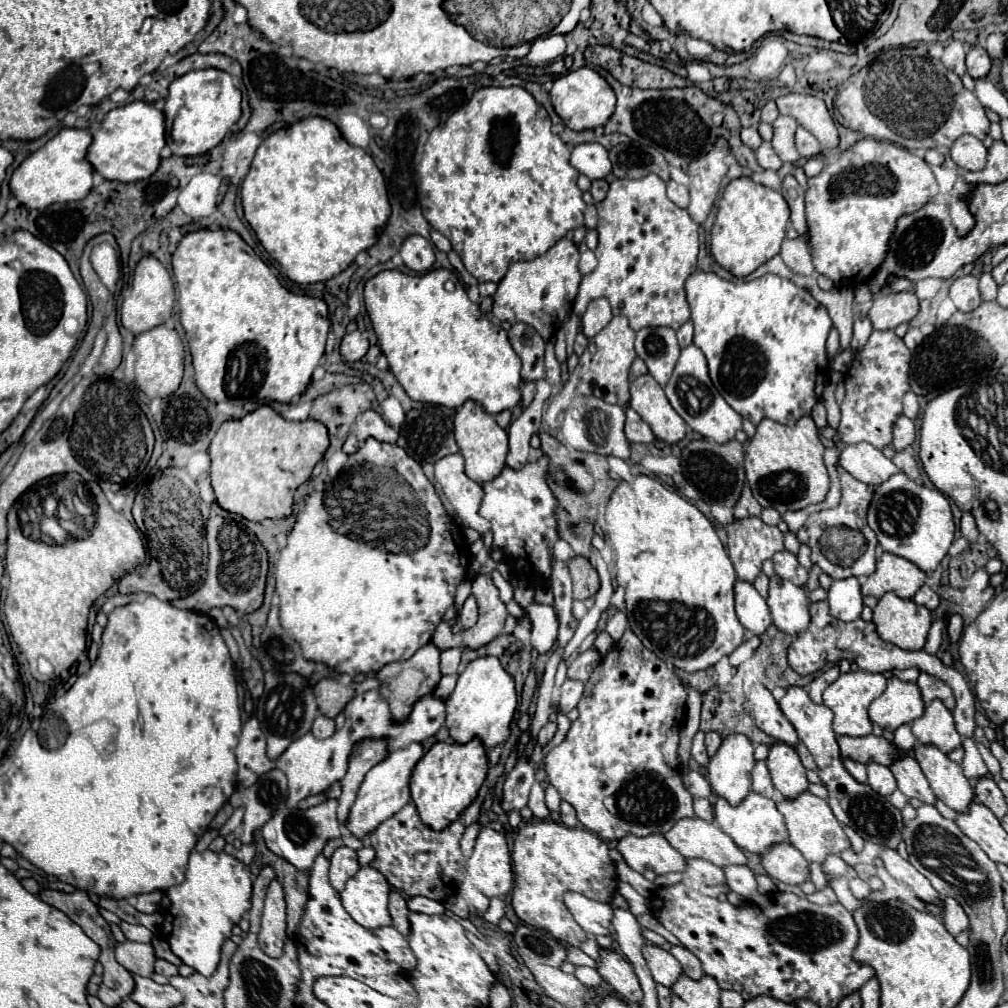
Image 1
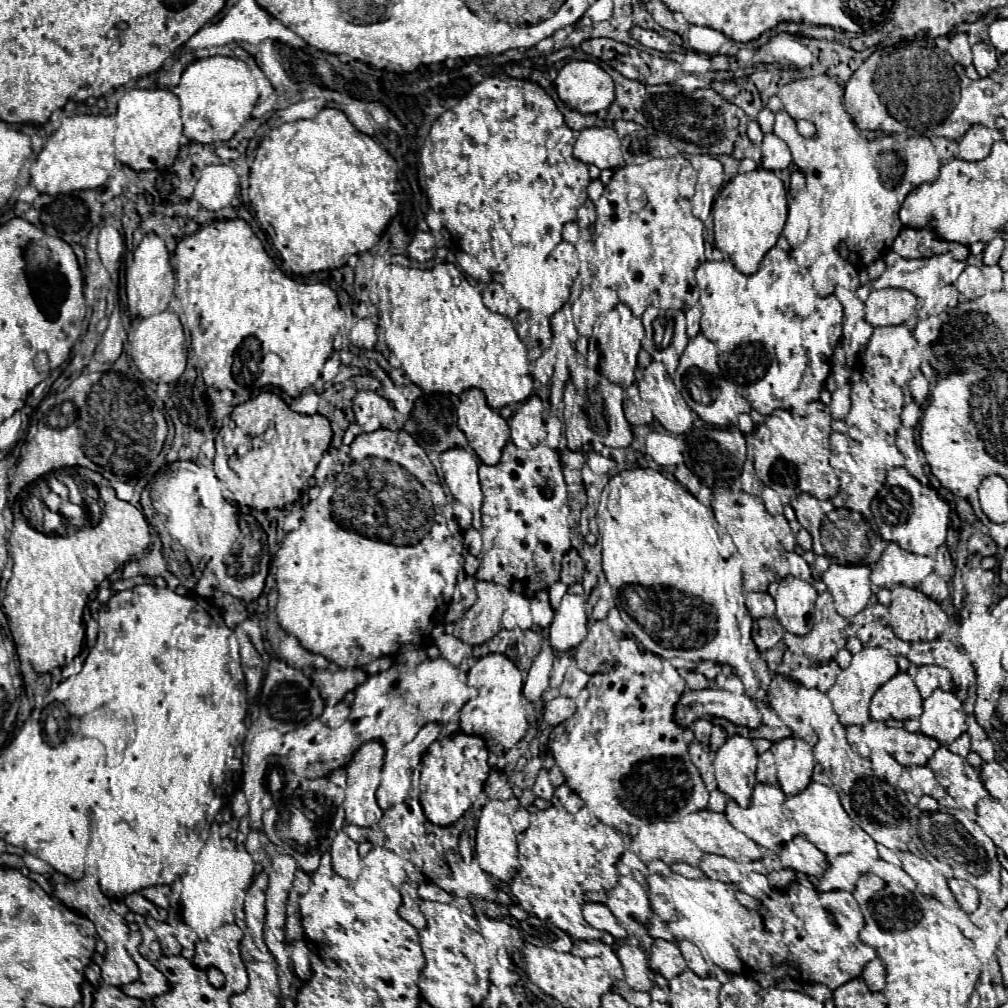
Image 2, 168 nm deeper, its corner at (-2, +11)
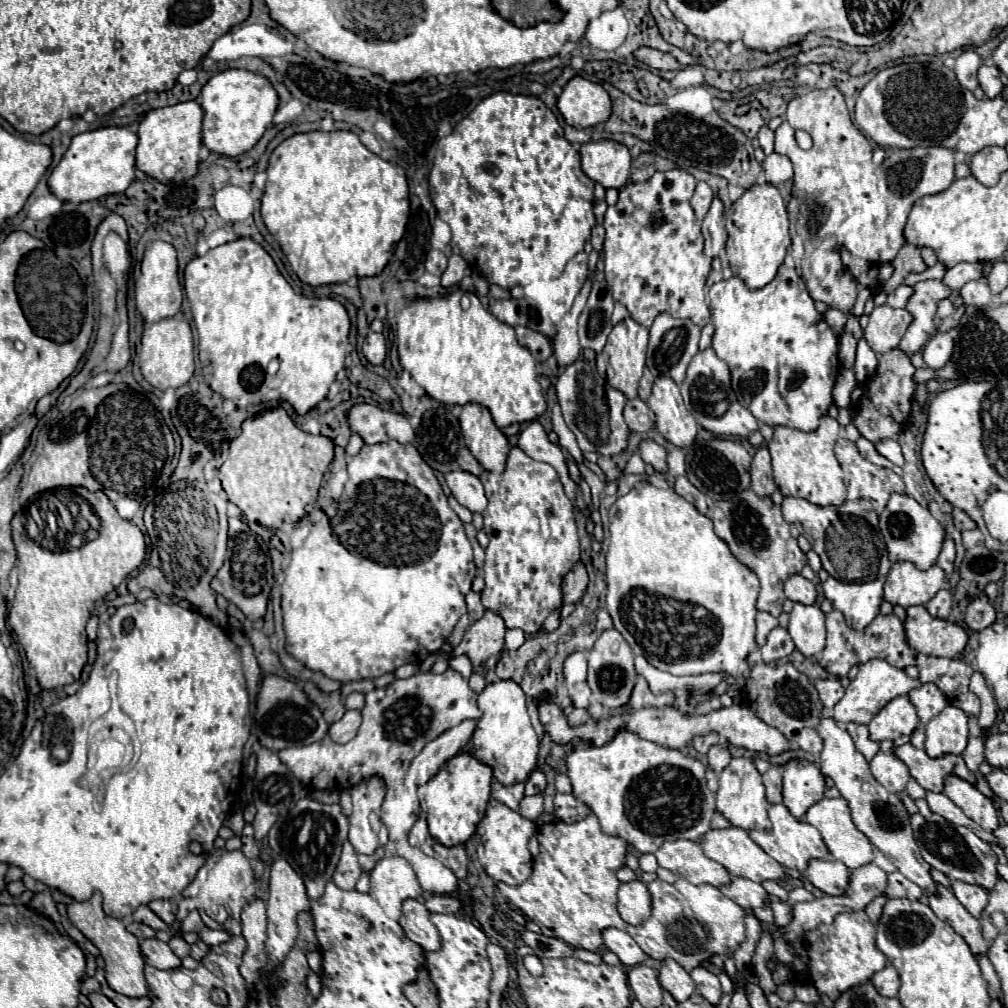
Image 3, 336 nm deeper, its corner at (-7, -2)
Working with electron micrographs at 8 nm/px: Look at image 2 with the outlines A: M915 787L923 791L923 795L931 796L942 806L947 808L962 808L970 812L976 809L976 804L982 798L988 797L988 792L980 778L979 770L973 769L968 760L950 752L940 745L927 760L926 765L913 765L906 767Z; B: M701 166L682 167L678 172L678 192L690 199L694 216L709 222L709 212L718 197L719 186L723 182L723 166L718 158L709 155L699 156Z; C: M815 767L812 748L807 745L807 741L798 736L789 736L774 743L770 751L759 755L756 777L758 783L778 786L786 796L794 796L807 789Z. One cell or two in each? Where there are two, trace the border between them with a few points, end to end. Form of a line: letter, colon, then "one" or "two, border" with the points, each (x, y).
A: two, border (926, 765), (934, 774), (938, 783), (959, 807)
B: two, border (696, 168), (695, 190), (689, 198)
C: two, border (771, 750), (778, 770), (778, 785)

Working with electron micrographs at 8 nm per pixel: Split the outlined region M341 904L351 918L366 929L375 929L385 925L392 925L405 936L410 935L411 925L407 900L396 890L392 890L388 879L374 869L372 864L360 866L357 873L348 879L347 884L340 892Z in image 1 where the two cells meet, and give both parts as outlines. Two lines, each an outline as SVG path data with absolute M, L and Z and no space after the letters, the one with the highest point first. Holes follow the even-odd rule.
M372 864L360 866L357 873L351 879L348 879L343 891L340 892L341 904L351 918L366 929L392 925L392 917L388 909L391 890L391 884L388 883L388 879L380 871L374 869Z
M391 890L388 904L389 914L392 917L392 926L405 936L410 935L411 925L409 922L409 912L407 900L396 890Z

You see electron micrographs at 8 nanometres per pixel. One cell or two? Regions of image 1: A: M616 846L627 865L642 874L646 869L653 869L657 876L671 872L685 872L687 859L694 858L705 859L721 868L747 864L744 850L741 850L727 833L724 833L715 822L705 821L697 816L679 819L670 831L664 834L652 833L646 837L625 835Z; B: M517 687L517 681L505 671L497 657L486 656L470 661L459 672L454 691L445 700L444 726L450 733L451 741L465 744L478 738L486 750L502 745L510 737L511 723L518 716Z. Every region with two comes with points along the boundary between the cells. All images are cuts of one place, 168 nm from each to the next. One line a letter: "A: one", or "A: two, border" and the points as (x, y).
A: two, border (664, 834), (668, 842), (686, 859)
B: one

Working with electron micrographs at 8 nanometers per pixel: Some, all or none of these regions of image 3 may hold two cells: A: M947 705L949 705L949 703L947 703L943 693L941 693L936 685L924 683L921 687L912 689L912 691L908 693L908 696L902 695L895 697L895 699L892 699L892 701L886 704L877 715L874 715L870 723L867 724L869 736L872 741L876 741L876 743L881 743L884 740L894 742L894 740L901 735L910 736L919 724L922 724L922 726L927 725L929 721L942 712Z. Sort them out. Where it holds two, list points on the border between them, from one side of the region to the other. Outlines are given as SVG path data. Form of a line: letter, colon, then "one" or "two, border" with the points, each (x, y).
A: two, border (906, 696), (915, 709), (920, 723)

